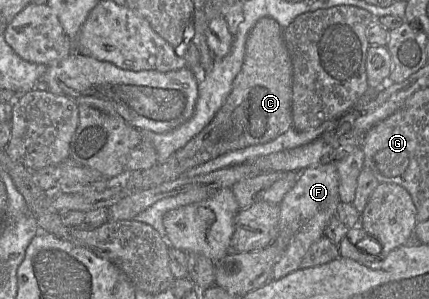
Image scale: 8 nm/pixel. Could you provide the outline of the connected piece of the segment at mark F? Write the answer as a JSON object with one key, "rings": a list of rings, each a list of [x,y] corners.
{"rings":[[[336,163],[324,164],[303,170],[295,185],[284,195],[279,203],[279,230],[287,227],[293,220],[301,221],[301,228],[295,234],[282,258],[274,265],[272,280],[280,279],[300,268],[300,264],[308,249],[324,236],[324,230],[335,217],[339,199],[339,175]]]}

